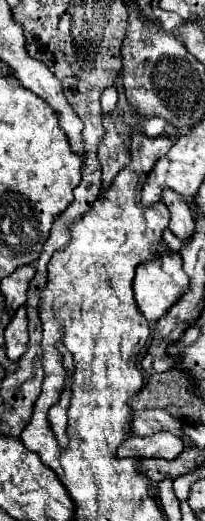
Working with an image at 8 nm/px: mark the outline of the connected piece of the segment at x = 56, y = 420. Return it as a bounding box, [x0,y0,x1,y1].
[50,409,68,447]

